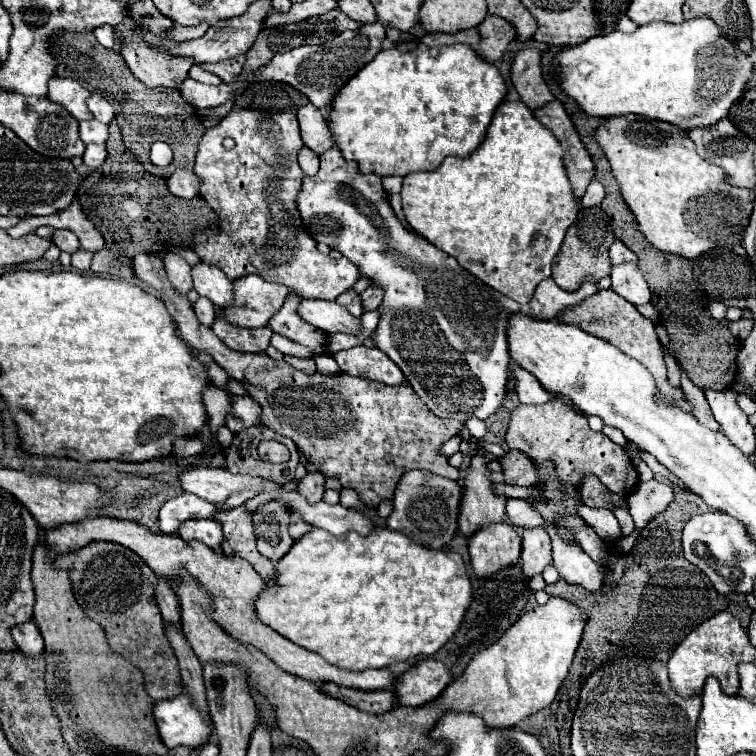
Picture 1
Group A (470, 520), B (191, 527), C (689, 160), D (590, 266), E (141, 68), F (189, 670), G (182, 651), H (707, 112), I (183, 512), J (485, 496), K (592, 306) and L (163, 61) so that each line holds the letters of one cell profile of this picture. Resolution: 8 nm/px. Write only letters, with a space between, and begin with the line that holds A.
A J
B
C
D
E L
F G
H
I
K

